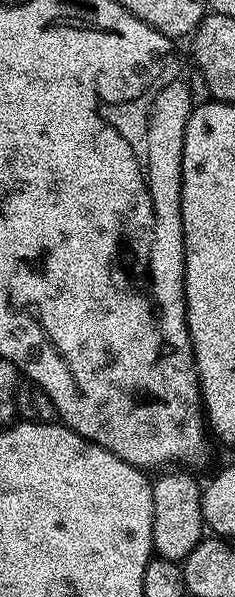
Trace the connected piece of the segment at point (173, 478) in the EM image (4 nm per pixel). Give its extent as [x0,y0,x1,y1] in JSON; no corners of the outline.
[152,471,206,562]

